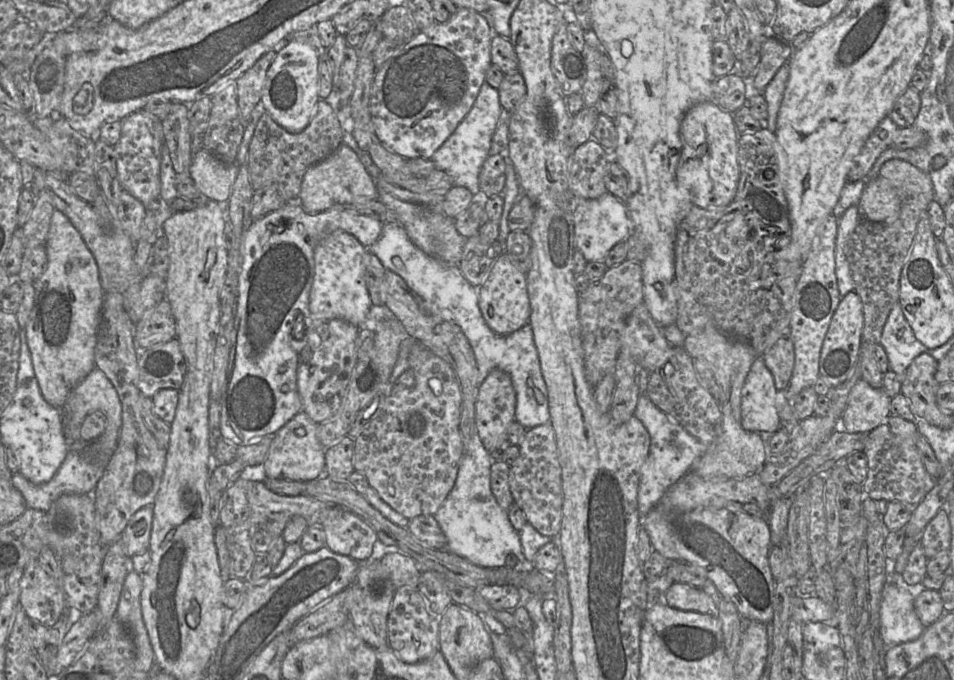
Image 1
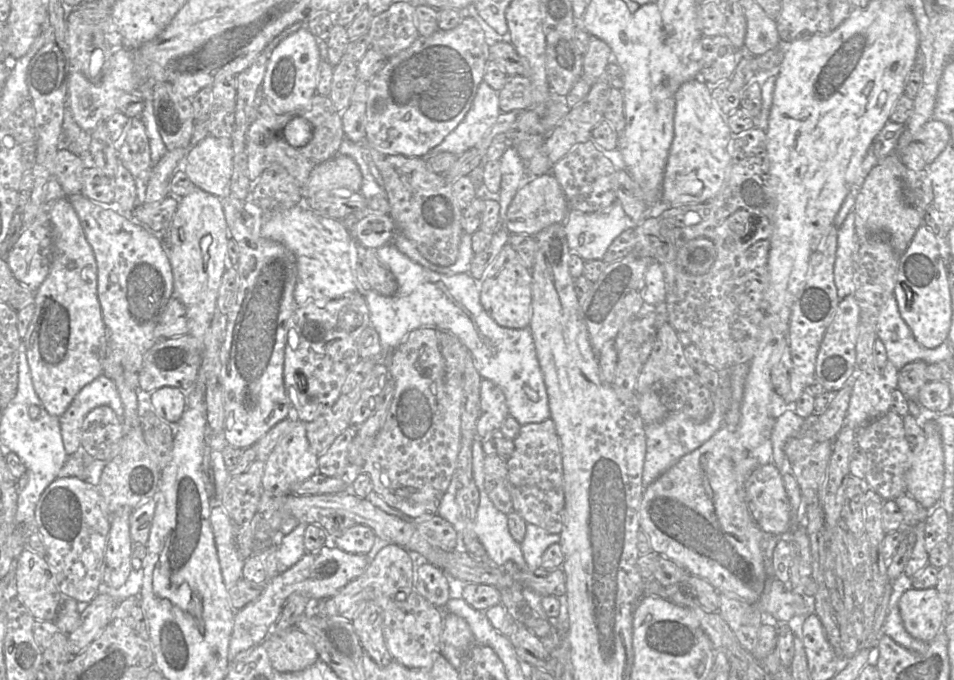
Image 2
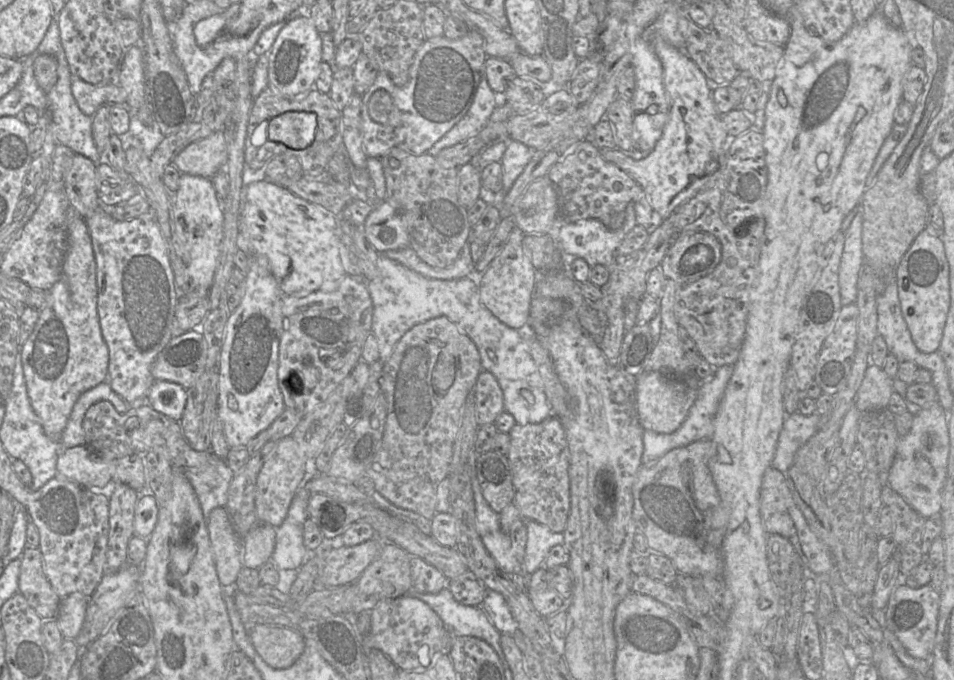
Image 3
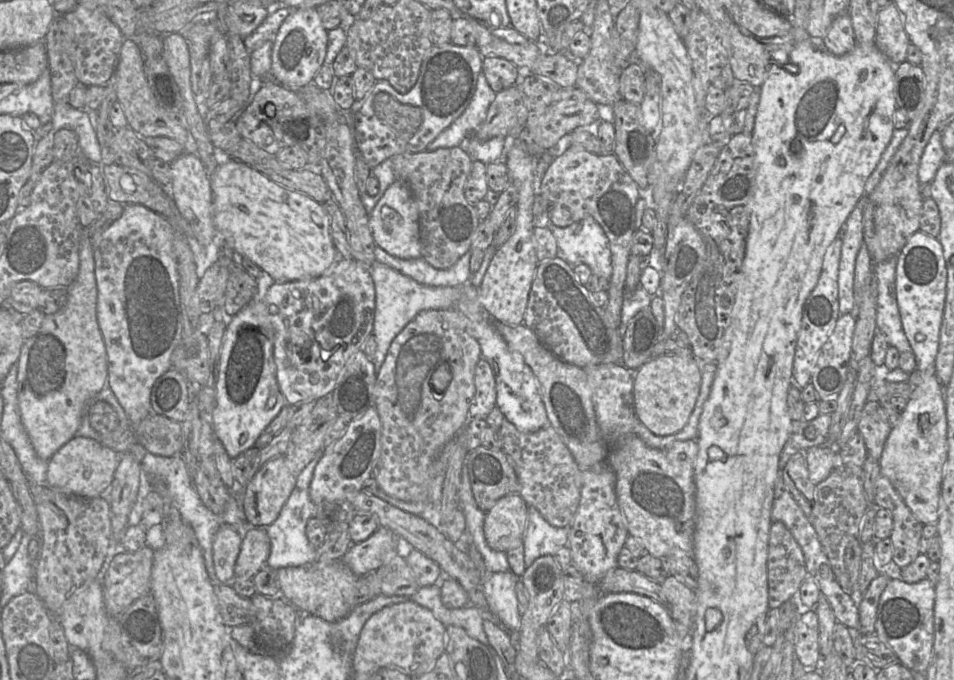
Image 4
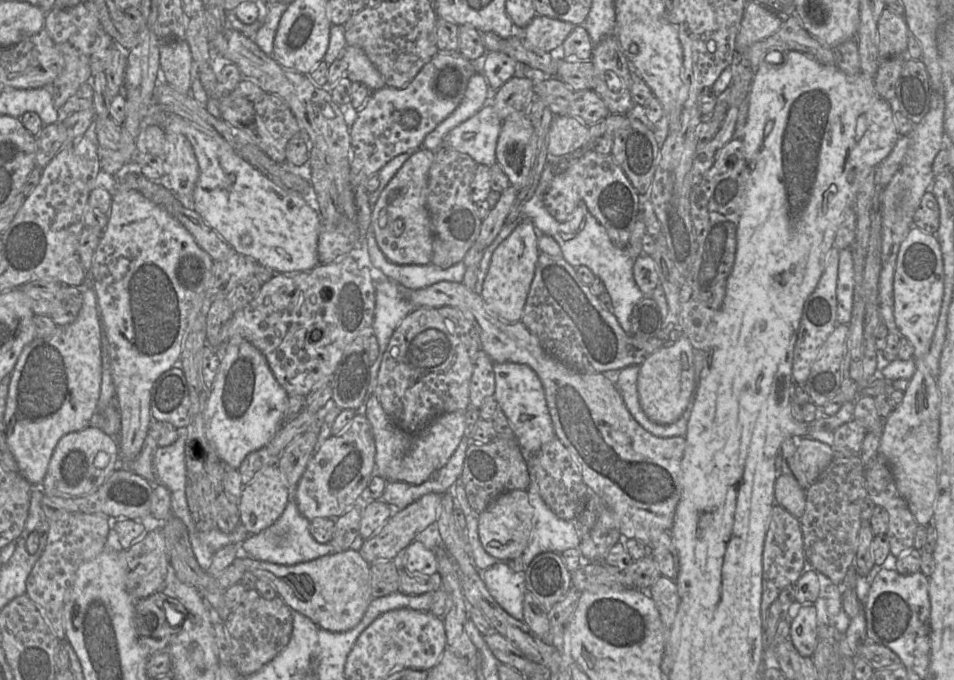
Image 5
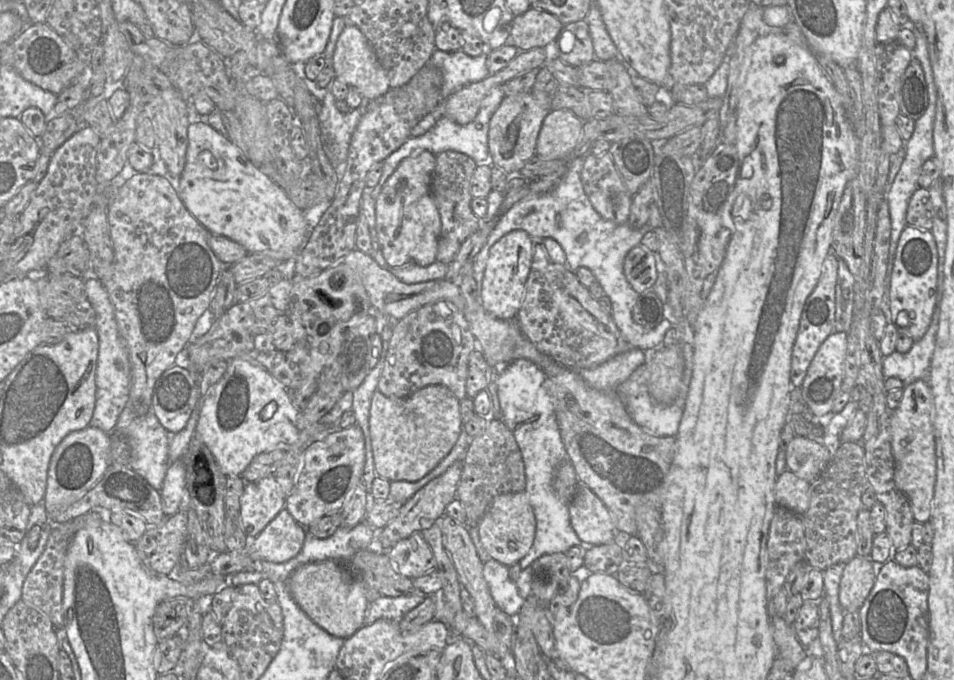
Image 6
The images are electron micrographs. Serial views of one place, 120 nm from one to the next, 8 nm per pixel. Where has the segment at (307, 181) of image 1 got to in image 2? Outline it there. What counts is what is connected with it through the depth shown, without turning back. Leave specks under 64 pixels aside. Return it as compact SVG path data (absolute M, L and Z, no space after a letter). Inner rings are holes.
M338 153L311 171L305 188L302 188L303 197L335 189L360 192L361 185L362 173L357 163L351 157Z

